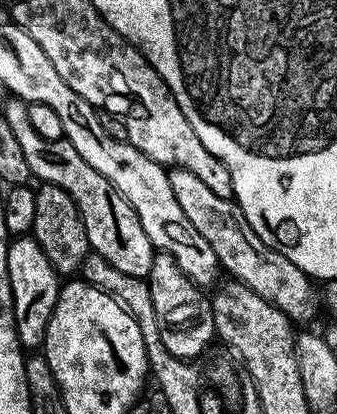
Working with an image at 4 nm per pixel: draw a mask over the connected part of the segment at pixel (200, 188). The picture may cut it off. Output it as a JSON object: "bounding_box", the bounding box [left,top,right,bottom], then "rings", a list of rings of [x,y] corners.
{"bounding_box":[168,168,318,323],"rings":[[[175,168],[168,170],[168,179],[170,188],[174,188],[174,197],[177,198],[182,212],[186,212],[186,220],[206,236],[206,244],[214,248],[214,256],[221,267],[229,270],[231,277],[235,281],[249,286],[262,300],[270,300],[282,313],[287,314],[293,323],[308,322],[318,310],[318,294],[312,291],[314,286],[313,279],[295,266],[282,252],[278,252],[273,246],[267,246],[250,228],[246,216],[240,211],[232,198],[223,198],[210,192],[194,172],[177,170]]]}

